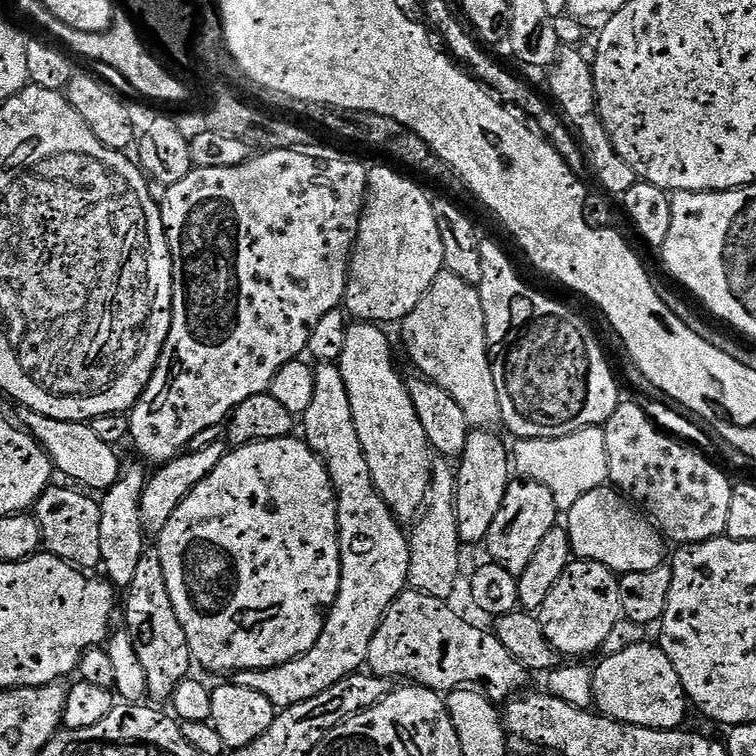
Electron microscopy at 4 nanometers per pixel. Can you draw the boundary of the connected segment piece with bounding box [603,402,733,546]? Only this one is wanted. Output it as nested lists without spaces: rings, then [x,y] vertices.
[[[621,402],[619,406],[614,410],[612,417],[608,419],[608,423],[603,425],[604,441],[606,442],[606,458],[608,459],[608,478],[609,481],[635,507],[641,509],[645,516],[660,529],[661,533],[670,540],[672,538],[673,545],[683,546],[686,544],[697,544],[698,542],[706,542],[707,540],[714,540],[717,536],[725,535],[726,533],[726,518],[730,515],[730,494],[732,493],[733,481],[728,480],[728,476],[719,468],[716,464],[711,464],[706,457],[700,452],[695,452],[692,448],[687,448],[684,444],[679,444],[672,436],[667,436],[642,409],[636,404],[628,404],[628,402]]]

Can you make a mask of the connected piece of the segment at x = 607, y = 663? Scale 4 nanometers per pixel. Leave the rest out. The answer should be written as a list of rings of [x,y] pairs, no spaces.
[[[655,643],[632,644],[595,665],[592,694],[595,707],[603,715],[643,728],[671,732],[683,725],[680,723],[687,718],[688,708],[690,712],[690,701],[684,694],[678,670],[674,670],[670,658]]]

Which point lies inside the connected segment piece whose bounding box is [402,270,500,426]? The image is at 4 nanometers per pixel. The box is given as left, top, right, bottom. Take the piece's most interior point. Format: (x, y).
(444, 336)

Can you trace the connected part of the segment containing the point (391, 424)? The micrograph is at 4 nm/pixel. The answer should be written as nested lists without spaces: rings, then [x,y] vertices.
[[[349,323],[338,367],[342,382],[346,382],[346,398],[350,398],[350,414],[354,418],[354,430],[358,430],[358,442],[362,442],[362,454],[366,454],[366,466],[370,466],[370,478],[380,497],[388,503],[393,516],[401,522],[412,522],[423,509],[424,499],[428,496],[434,453],[426,438],[426,430],[422,430],[418,410],[414,410],[405,377],[400,377],[400,372],[392,361],[392,344],[384,332],[387,331],[378,324]]]

